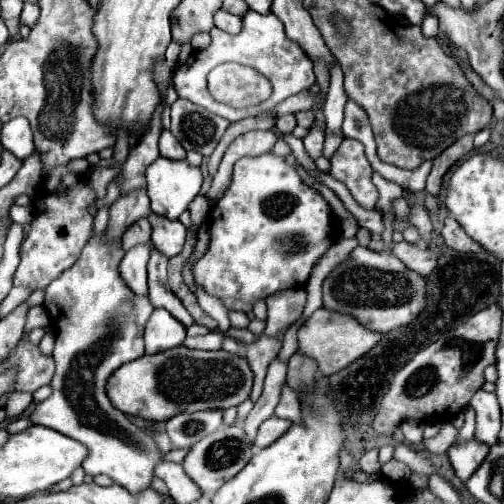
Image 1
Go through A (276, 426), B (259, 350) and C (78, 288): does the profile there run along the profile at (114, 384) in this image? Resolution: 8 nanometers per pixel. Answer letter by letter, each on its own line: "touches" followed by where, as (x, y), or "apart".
A: apart
B: touches (253, 376)
C: touches (107, 383)

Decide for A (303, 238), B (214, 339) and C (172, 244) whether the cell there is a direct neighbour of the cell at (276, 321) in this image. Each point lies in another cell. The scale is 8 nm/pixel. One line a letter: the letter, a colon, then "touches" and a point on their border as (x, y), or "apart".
A: touches (285, 289)
B: apart
C: apart

